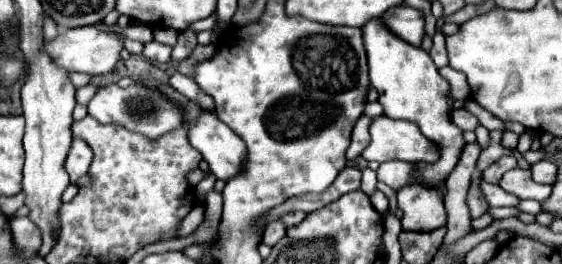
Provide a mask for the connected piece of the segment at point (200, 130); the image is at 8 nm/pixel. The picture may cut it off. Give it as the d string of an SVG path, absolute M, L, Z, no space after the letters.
M160 86L160 90L168 90L168 94L172 94L172 98L180 98L180 102L184 102L184 106L188 106L188 118L186 118L186 122L196 120L196 126L192 126L190 132L188 132L188 140L190 140L190 144L196 150L200 150L202 158L210 164L210 172L218 180L224 180L224 182L228 182L230 178L238 176L244 170L244 166L246 166L246 146L244 146L242 138L236 132L232 132L228 126L224 126L224 122L220 122L216 118L216 114L204 112L196 102L186 100L182 94L178 94L176 90L172 90L170 86Z

